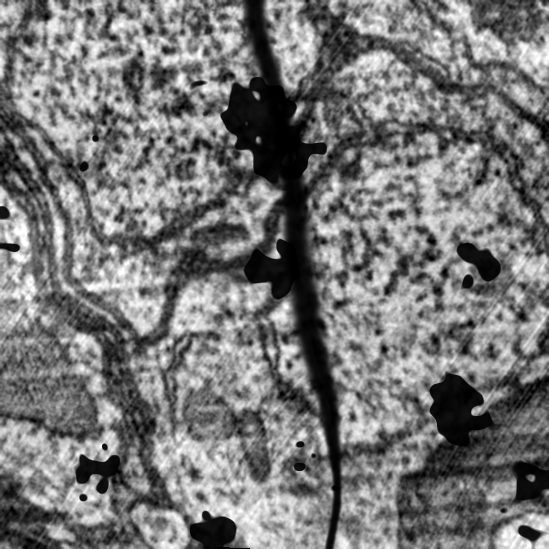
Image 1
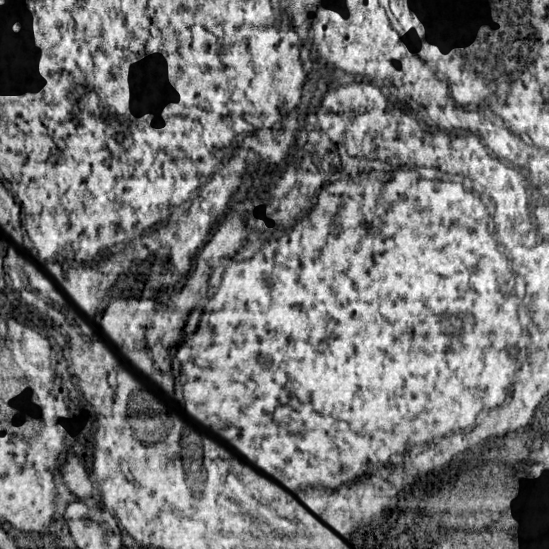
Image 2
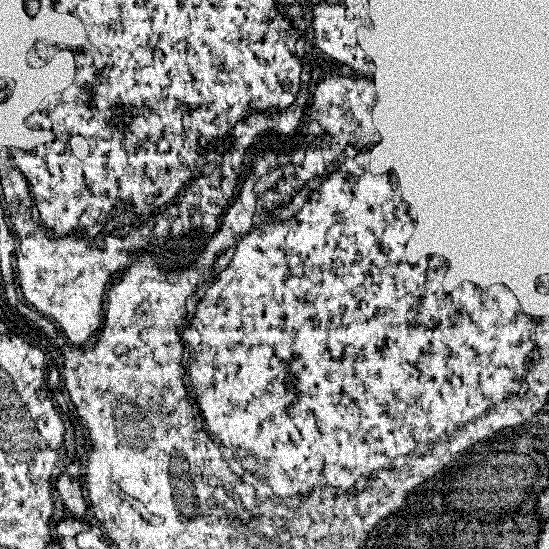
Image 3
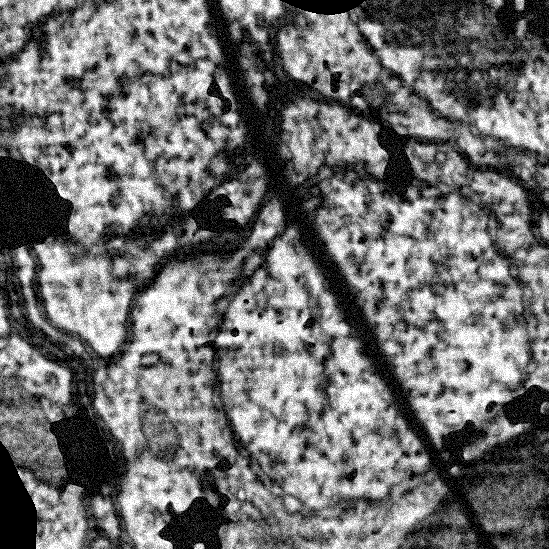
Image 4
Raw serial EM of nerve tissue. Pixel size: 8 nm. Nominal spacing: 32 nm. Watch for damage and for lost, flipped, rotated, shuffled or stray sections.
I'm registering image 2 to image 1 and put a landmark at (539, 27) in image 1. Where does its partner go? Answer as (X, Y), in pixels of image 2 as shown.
(520, 73)

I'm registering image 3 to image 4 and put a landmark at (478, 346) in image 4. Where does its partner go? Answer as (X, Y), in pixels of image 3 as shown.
(488, 331)

